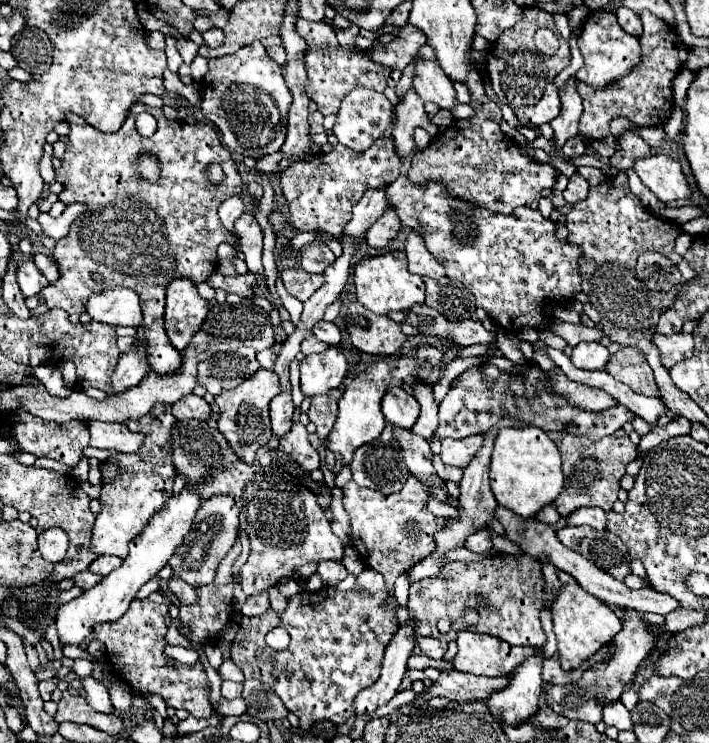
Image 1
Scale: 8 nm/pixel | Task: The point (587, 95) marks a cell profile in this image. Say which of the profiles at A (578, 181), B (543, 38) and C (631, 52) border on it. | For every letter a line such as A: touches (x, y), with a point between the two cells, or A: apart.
A: apart
B: apart
C: touches (621, 78)

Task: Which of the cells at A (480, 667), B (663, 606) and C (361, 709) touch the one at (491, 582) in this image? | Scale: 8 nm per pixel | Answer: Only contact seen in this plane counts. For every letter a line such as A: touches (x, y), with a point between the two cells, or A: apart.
A: touches (495, 636)
B: touches (532, 556)
C: touches (415, 624)

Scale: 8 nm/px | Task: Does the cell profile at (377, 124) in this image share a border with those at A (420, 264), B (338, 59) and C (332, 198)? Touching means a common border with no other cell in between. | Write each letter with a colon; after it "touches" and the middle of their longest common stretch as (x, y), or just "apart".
A: apart
B: touches (356, 87)
C: touches (359, 151)

